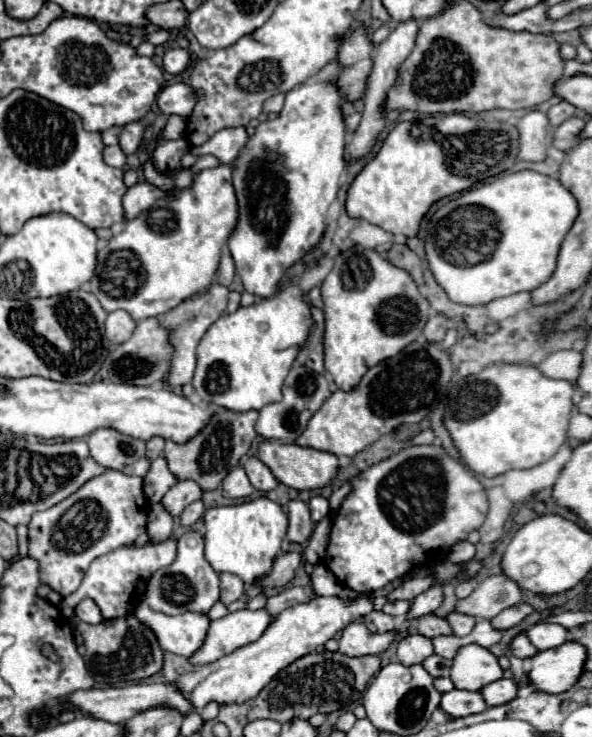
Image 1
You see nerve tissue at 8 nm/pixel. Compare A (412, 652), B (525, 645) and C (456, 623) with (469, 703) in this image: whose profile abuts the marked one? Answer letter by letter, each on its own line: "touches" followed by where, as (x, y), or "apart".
A: apart
B: apart
C: apart

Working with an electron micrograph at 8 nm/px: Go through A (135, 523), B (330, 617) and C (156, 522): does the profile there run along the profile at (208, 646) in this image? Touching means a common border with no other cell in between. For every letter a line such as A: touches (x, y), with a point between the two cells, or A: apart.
A: apart
B: touches (236, 648)
C: apart

